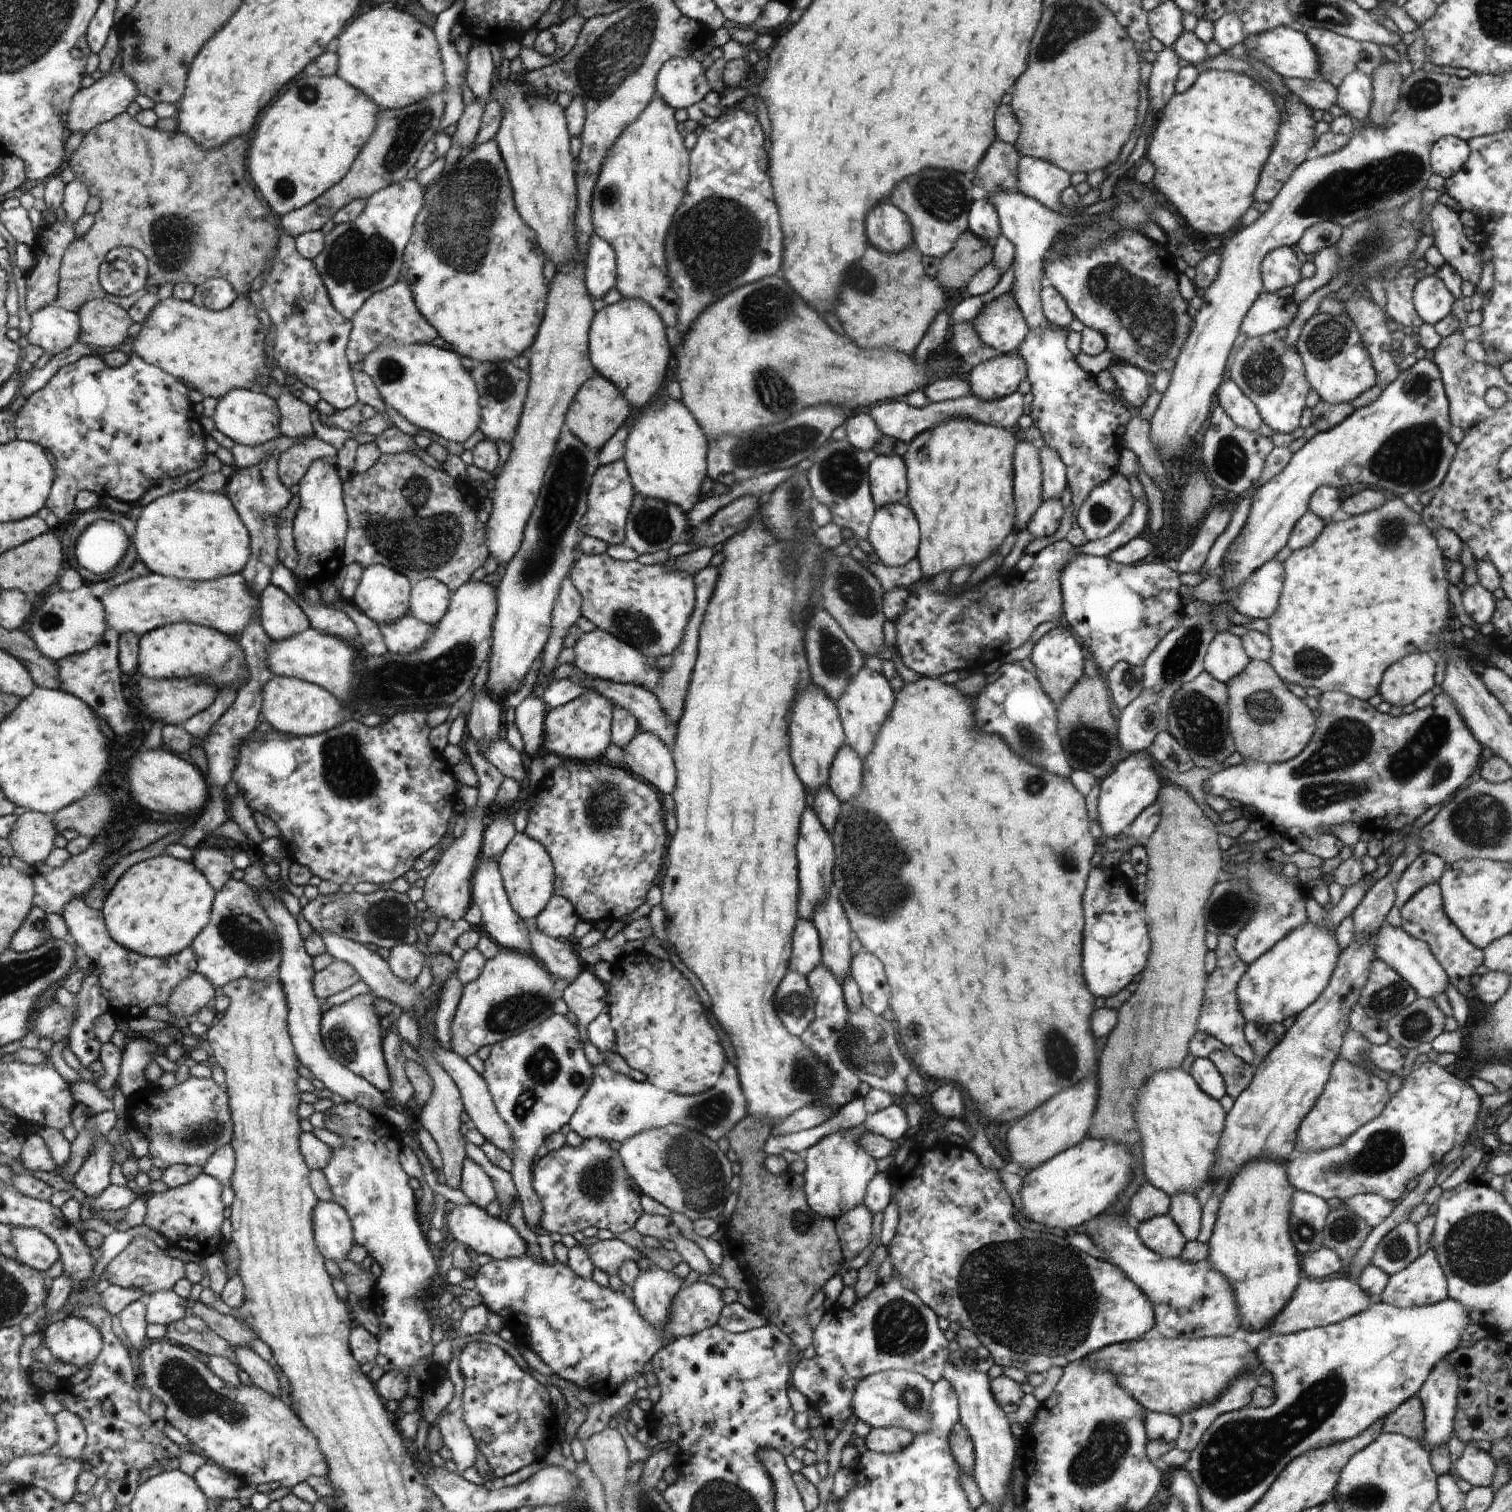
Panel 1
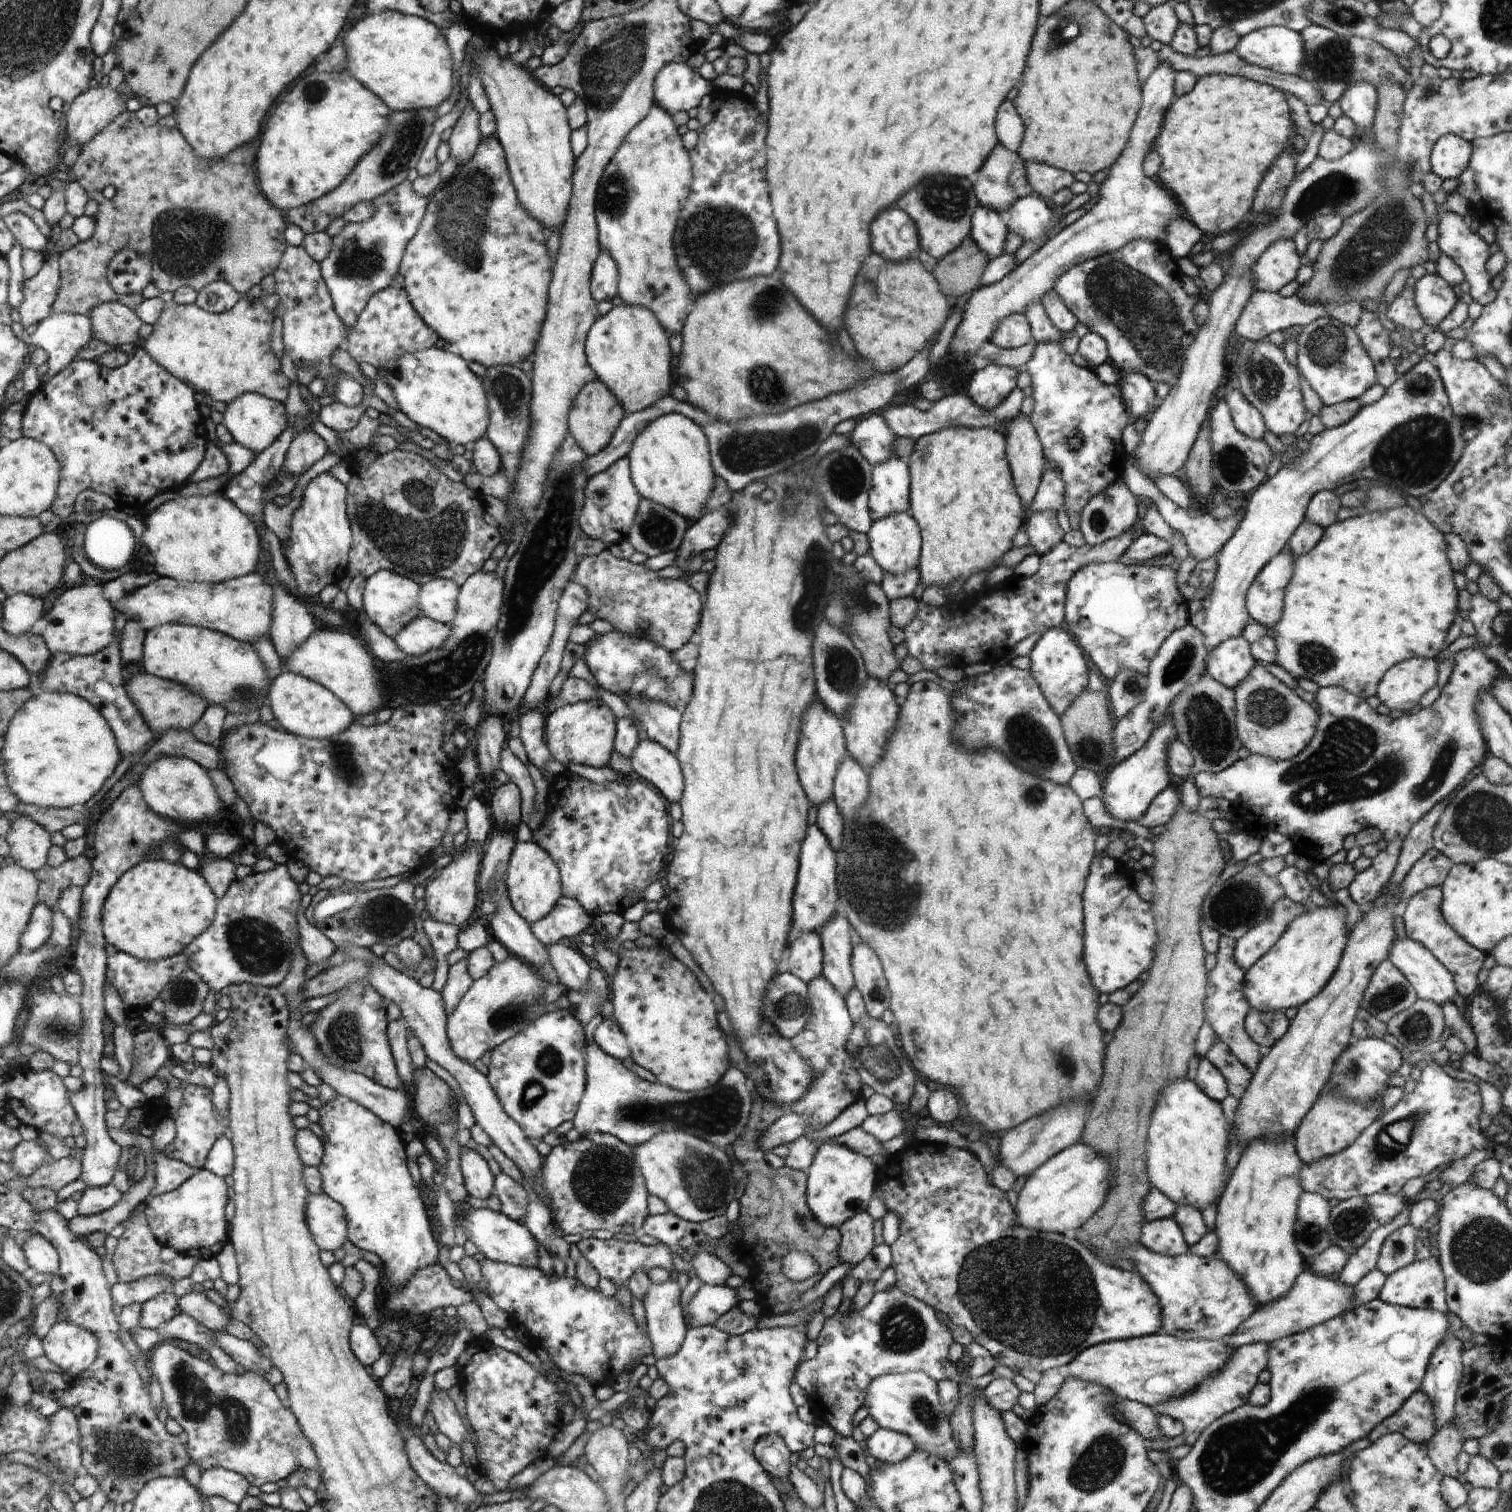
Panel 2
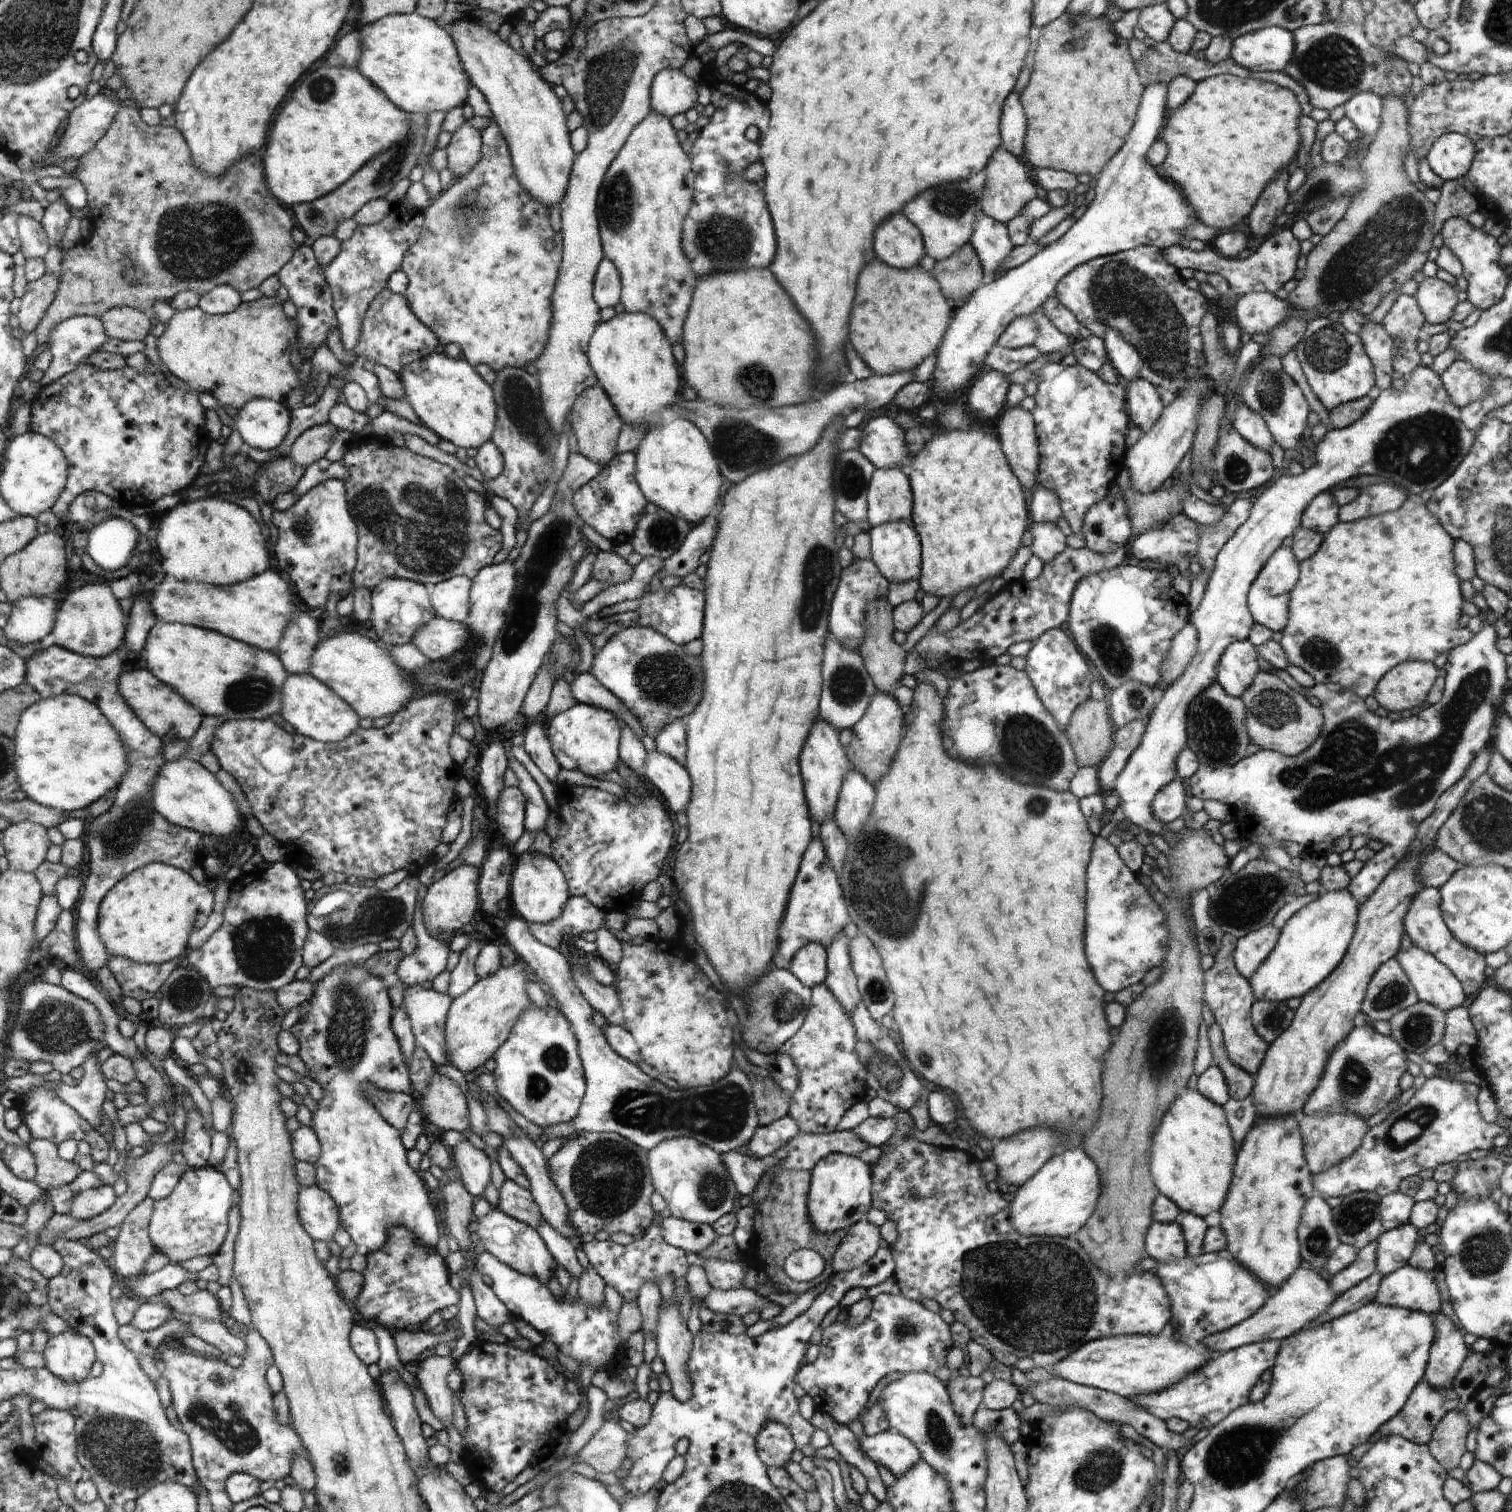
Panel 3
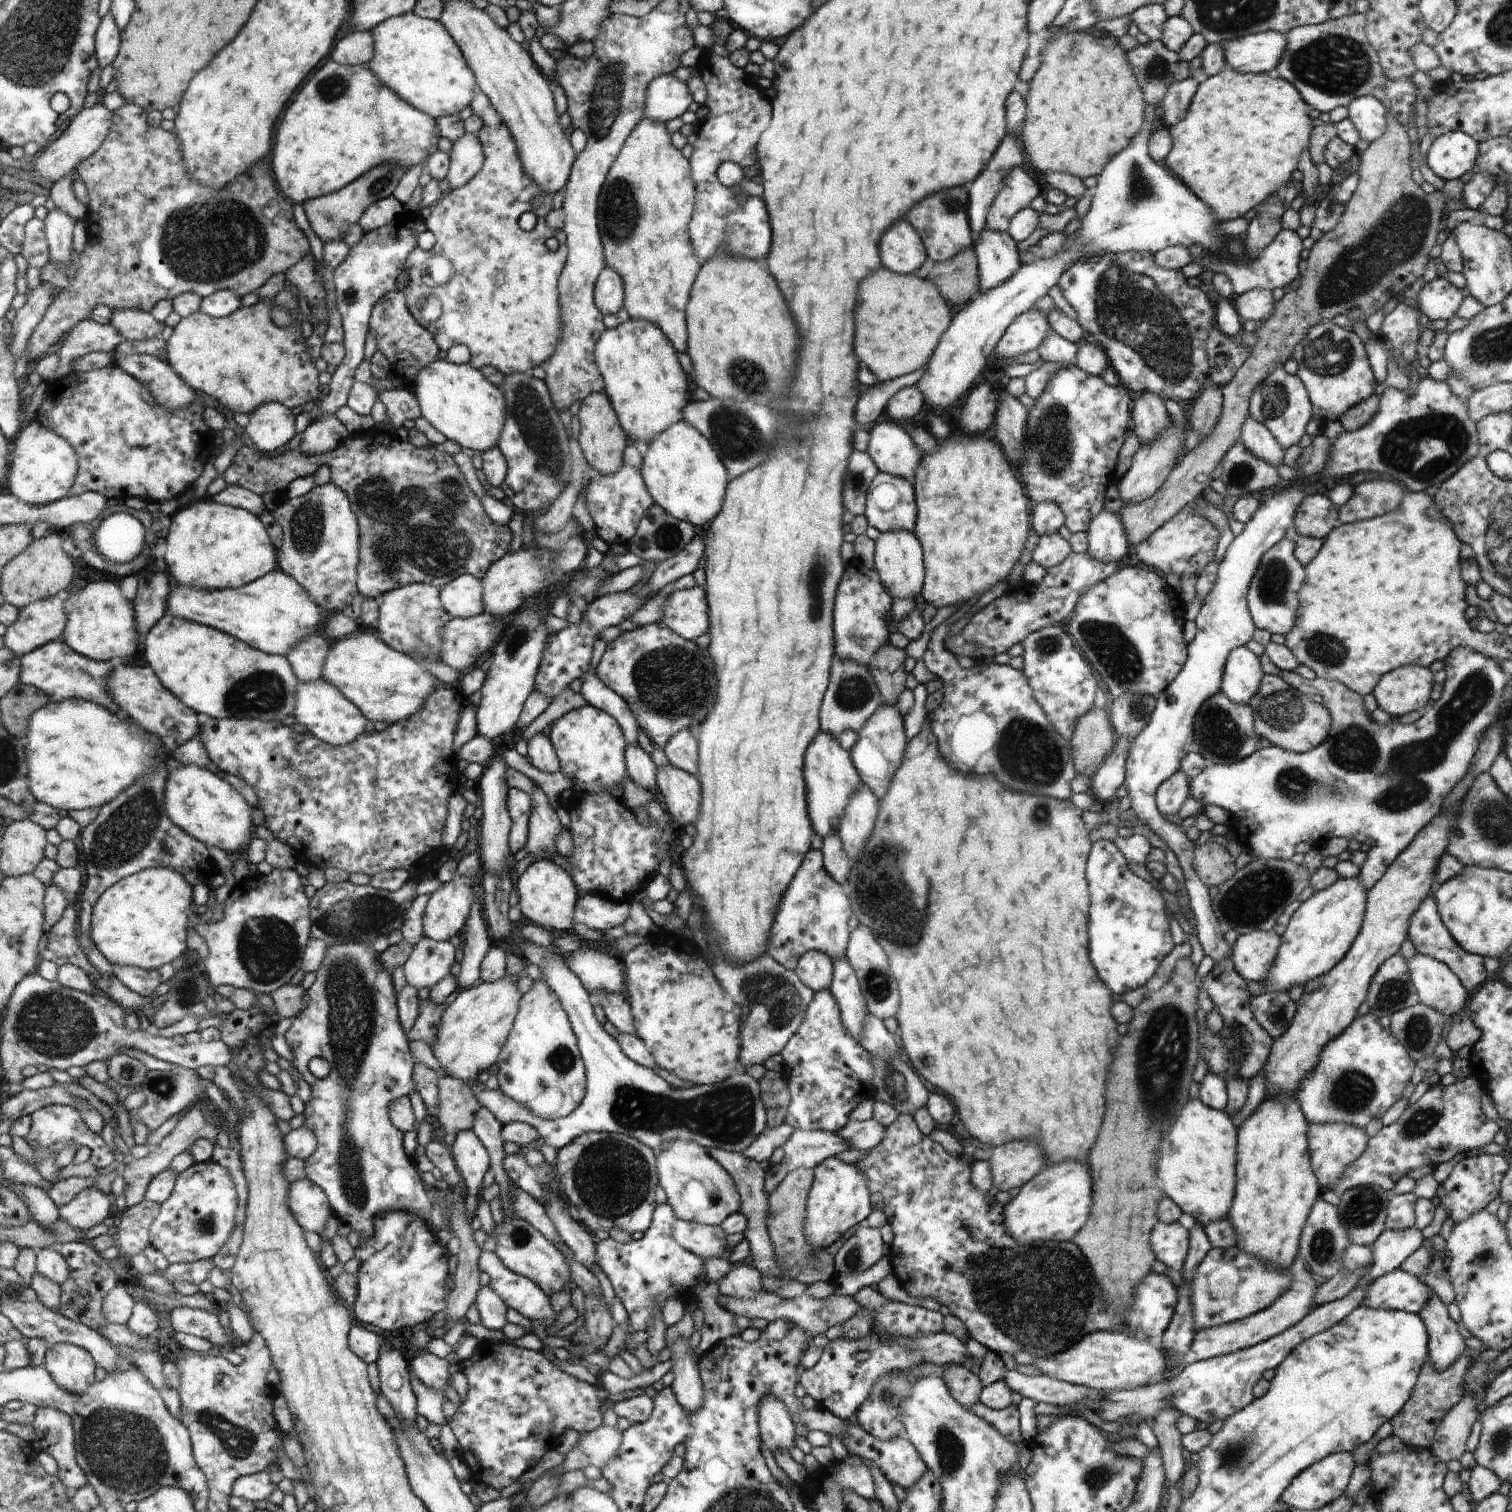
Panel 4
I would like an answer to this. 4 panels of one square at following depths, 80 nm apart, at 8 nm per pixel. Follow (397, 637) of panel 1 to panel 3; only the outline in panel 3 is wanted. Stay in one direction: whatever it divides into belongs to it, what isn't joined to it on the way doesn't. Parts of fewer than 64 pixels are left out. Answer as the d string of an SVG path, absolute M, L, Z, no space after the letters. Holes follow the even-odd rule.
M434 618L414 635L414 643L431 661L444 661L458 654L469 640L466 623Z

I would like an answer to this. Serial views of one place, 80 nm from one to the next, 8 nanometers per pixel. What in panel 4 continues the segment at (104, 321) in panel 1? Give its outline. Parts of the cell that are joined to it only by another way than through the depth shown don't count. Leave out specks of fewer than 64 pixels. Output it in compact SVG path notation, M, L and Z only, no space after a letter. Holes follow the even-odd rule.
M122 309L113 312L111 324L118 328L118 332L126 341L135 342L160 338L165 327L165 324L158 322L150 312L140 309Z

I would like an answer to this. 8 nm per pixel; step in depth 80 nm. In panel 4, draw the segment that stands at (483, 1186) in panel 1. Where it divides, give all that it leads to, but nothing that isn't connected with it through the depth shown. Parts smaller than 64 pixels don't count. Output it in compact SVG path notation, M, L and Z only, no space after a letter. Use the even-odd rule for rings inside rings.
M472 1129L456 1133L456 1142L450 1150L456 1169L464 1178L466 1208L476 1210L483 1200L484 1174L490 1169L488 1152Z

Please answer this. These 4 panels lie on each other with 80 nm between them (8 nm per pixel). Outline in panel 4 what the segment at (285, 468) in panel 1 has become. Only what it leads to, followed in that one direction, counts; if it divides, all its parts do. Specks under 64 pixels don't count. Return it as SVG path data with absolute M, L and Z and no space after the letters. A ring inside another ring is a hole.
M324 414L303 431L298 450L304 454L322 457L341 446L347 438L348 434L342 422L333 414Z

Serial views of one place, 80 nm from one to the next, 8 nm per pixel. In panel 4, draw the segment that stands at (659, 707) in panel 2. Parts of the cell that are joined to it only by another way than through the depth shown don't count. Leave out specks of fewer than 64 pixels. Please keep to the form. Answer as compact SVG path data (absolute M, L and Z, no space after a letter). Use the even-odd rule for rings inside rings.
M684 728L678 734L674 734L666 746L662 748L670 764L676 768L684 770L689 774L696 775L698 768L698 742L696 742L695 733Z

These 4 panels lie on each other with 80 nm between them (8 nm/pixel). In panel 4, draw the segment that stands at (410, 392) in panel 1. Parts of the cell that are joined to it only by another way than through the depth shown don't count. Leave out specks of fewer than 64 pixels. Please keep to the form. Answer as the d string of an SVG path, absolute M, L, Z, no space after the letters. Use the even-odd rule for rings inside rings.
M444 358L422 368L413 385L416 388L414 396L416 396L422 418L443 434L446 440L456 442L461 447L472 449L478 453L490 450L498 444L502 428L505 427L506 400L504 400L500 388L490 384L482 376L480 369L473 368L470 364L451 364Z

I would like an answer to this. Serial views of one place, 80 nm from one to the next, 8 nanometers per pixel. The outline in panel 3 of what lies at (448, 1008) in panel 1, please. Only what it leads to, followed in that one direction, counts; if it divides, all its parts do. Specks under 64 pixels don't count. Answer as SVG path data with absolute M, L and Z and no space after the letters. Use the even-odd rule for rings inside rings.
M472 938L472 941L466 949L460 953L460 959L450 975L449 994L453 1000L460 996L465 990L476 984L479 979L476 974L475 962L479 950L482 950L484 942L478 938Z

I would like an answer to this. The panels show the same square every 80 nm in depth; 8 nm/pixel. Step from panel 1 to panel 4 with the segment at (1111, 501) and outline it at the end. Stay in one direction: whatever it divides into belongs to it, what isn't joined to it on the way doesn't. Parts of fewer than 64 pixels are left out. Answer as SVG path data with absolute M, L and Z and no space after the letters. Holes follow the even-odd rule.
M1102 510L1086 528L1087 552L1098 562L1118 562L1131 553L1121 514Z

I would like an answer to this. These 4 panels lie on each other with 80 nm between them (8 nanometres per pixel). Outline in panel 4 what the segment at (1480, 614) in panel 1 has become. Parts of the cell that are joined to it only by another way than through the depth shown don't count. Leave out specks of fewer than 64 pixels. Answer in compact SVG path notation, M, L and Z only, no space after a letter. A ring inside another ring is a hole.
M1462 646L1454 648L1446 656L1443 670L1446 680L1442 696L1424 708L1422 716L1414 724L1378 724L1367 711L1363 698L1344 684L1317 677L1306 680L1294 671L1280 672L1279 676L1304 696L1322 696L1322 706L1330 714L1330 731L1326 740L1304 753L1268 746L1232 765L1208 764L1189 780L1189 797L1202 805L1212 804L1223 808L1234 822L1247 818L1248 843L1245 847L1258 859L1290 860L1295 855L1293 848L1301 842L1308 842L1321 851L1331 838L1369 844L1372 852L1358 874L1362 886L1368 891L1384 876L1388 866L1410 846L1422 828L1442 811L1444 798L1462 780L1476 756L1482 734L1500 718L1504 686L1508 686L1508 678L1502 671L1500 661Z

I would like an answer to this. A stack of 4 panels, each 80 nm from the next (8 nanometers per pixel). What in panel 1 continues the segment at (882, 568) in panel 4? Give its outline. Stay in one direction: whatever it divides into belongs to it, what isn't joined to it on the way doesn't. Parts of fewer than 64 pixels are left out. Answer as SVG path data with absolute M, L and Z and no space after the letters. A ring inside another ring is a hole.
M894 503L877 511L868 540L879 562L887 567L901 567L917 558L921 542L920 522L908 504Z

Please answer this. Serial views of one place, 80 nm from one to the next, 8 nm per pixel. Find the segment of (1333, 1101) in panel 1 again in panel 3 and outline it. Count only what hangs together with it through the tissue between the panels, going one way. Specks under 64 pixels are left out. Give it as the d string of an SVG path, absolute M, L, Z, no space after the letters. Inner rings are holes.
M1300 1112L1296 1117L1303 1138L1305 1159L1313 1175L1331 1169L1340 1161L1350 1158L1360 1146L1362 1137L1370 1130L1362 1117L1348 1112L1342 1115L1331 1114L1325 1117L1305 1115Z

